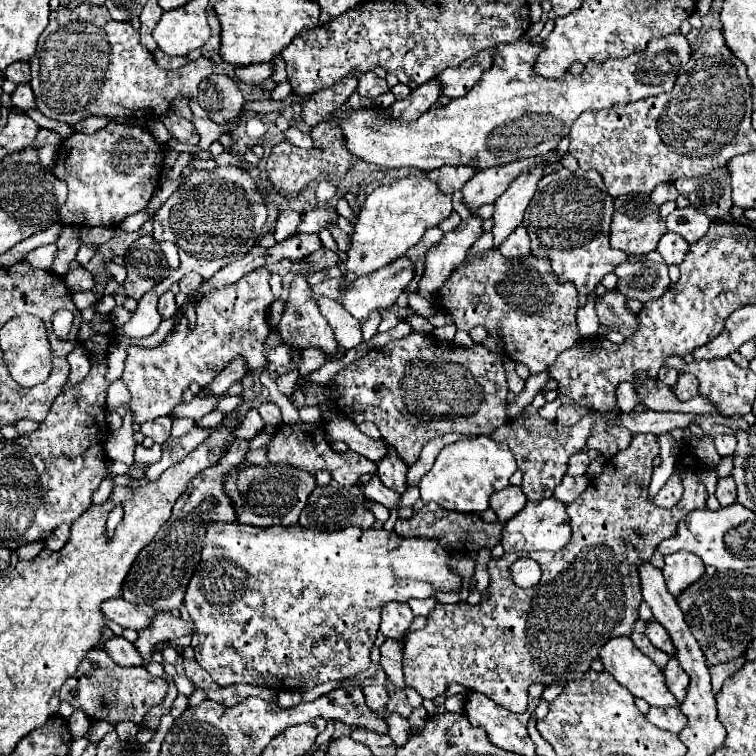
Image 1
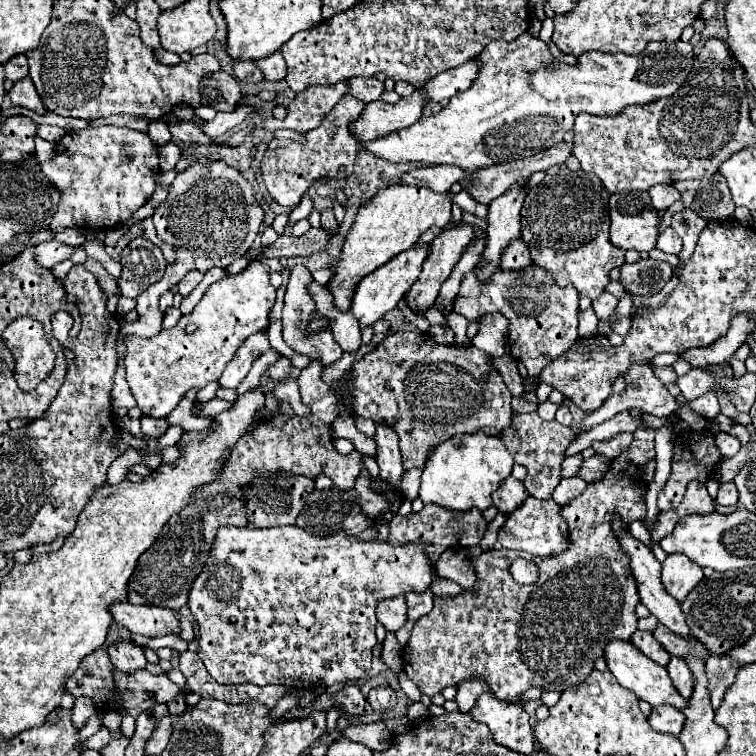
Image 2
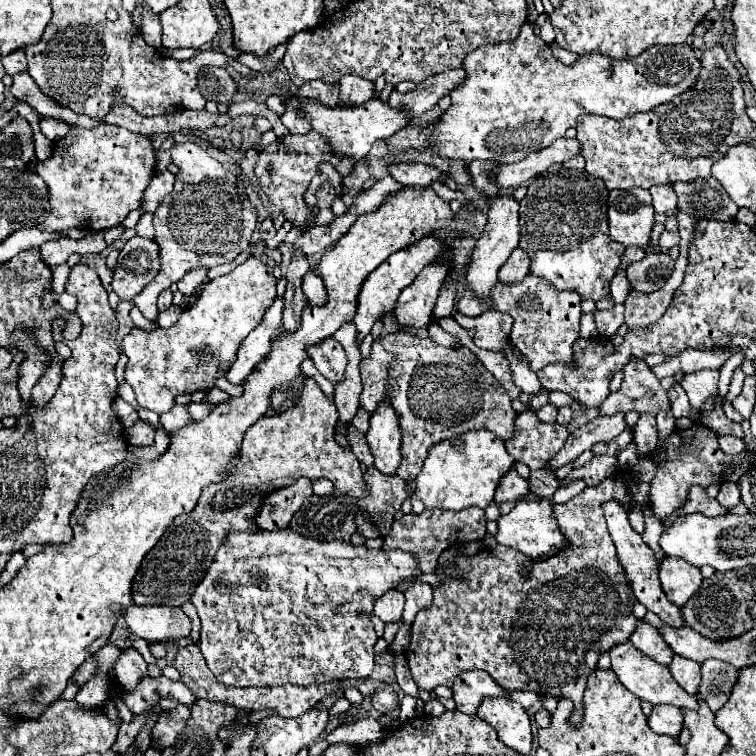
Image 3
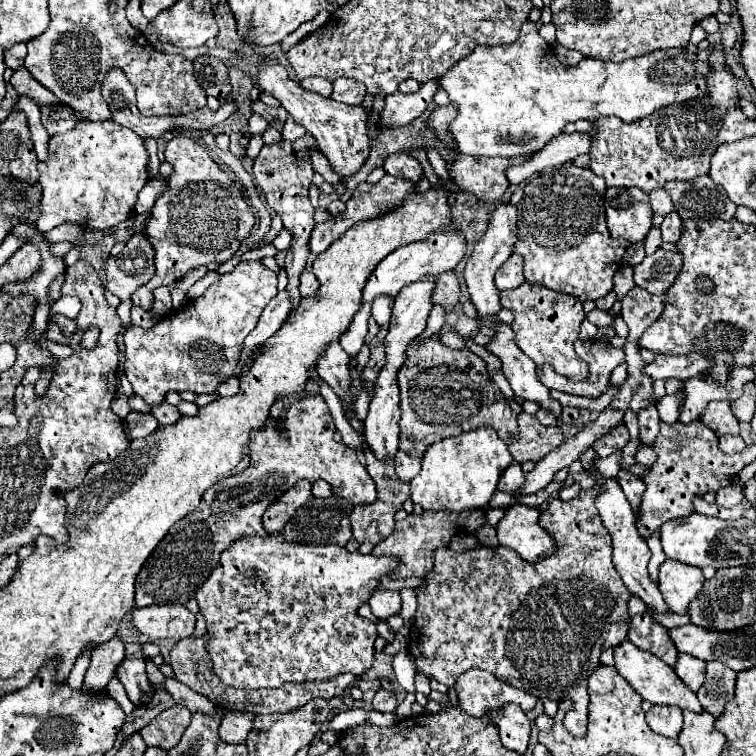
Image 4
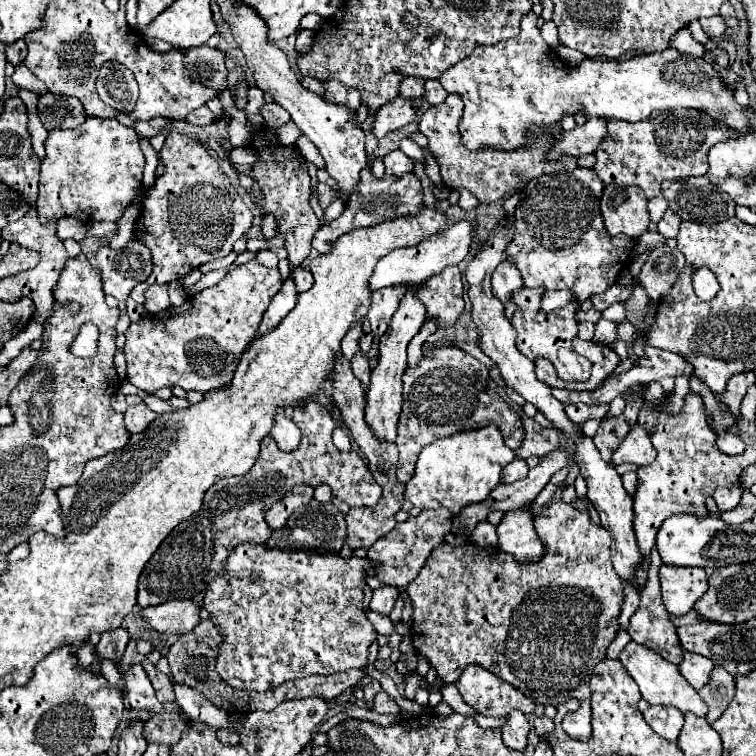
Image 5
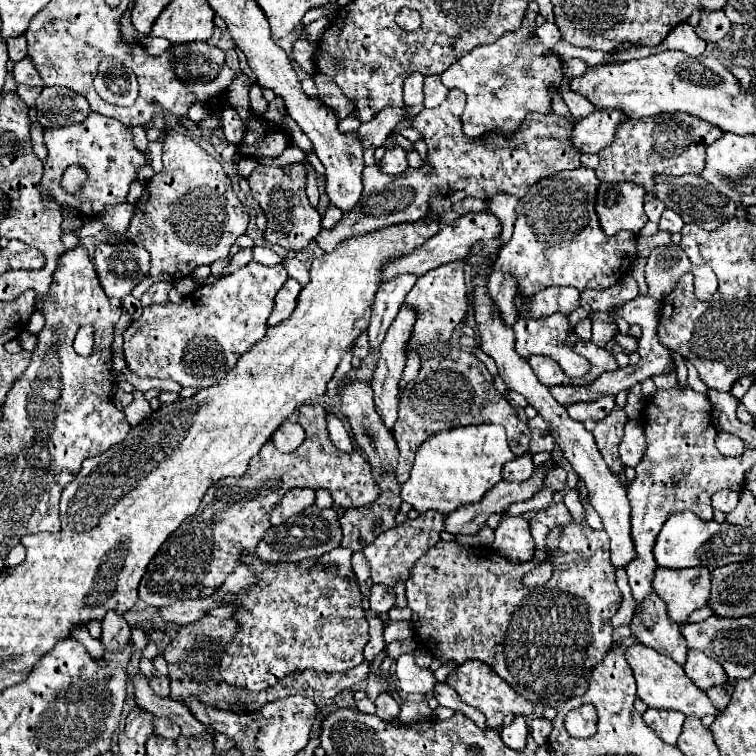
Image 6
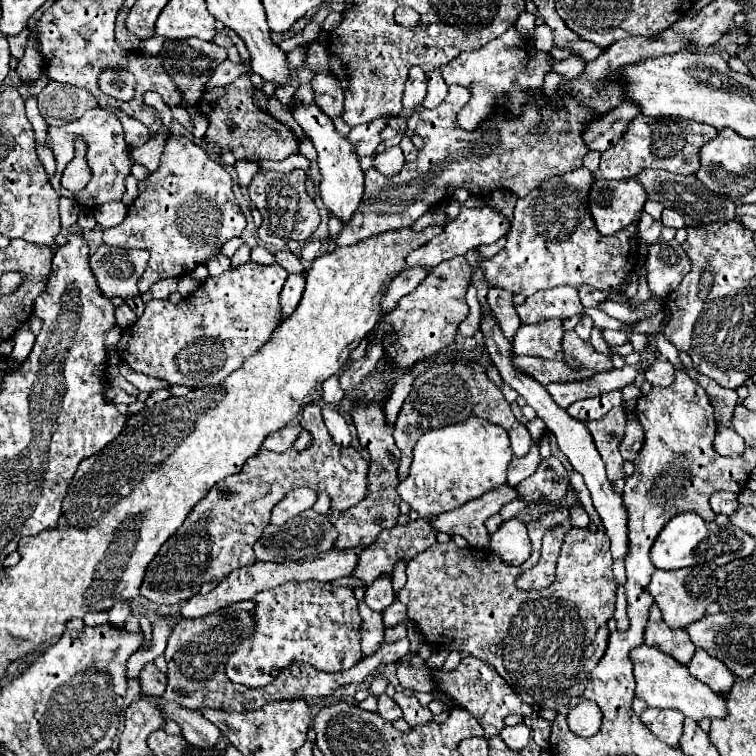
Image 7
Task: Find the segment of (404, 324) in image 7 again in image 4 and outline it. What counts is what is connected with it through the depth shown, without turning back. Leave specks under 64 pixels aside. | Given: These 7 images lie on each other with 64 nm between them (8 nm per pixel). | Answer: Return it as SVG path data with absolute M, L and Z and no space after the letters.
M452 270L440 274L436 278L436 288L434 288L434 294L432 294L432 302L442 304L446 308L446 312L450 312L458 304L458 296L460 296L460 286L458 286L456 274Z

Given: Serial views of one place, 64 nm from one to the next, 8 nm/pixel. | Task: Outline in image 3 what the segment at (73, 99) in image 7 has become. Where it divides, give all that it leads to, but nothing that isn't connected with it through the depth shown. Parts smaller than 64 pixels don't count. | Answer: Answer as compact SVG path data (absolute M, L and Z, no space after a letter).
M42 118L42 122L40 122L40 124L44 124L44 136L48 136L52 142L54 142L56 138L62 138L64 134L68 134L68 132L70 132L70 126L68 126L66 122L62 122L62 120Z

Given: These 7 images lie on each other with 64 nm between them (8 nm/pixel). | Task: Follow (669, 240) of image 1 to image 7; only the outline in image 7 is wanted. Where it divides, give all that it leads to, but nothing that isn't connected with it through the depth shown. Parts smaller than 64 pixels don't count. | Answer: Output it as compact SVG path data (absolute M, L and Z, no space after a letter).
M666 208L664 212L662 212L662 224L664 226L670 226L670 228L684 228L686 224L684 224L684 220L682 220L682 216L676 212L676 210L670 210L670 208Z

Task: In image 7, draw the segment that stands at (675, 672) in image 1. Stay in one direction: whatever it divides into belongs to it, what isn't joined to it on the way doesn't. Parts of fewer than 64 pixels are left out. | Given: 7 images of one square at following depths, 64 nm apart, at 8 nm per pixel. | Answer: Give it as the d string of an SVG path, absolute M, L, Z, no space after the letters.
M700 648L694 652L694 658L690 660L688 670L694 678L698 678L700 682L704 682L706 686L710 686L714 692L720 692L720 694L730 692L734 684L732 672L722 662L718 662L706 650L700 650Z

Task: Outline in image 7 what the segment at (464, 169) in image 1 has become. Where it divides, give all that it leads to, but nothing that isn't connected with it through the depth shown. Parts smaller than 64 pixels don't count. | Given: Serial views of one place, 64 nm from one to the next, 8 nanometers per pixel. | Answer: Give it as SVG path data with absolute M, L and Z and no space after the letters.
M392 146L382 154L376 154L374 168L386 176L394 176L402 170L404 166L404 154L400 152L400 146Z

